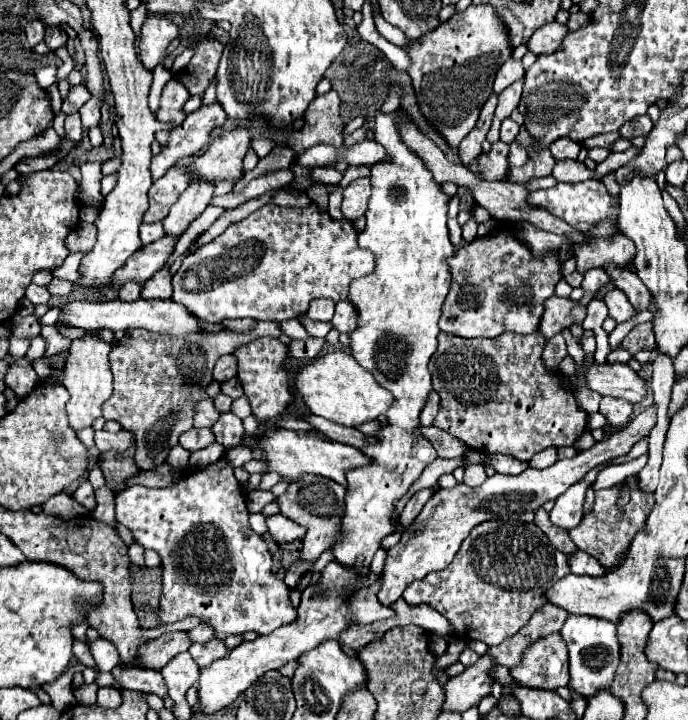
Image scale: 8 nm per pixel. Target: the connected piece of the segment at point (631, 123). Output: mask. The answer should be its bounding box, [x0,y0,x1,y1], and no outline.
[618,114,652,140]

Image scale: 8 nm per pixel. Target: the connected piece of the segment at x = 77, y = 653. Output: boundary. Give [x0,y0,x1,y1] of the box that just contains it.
[72,640,97,668]

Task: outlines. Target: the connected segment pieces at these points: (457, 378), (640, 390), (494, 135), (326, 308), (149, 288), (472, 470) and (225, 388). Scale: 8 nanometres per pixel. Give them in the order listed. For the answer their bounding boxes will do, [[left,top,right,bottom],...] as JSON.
[[430,334,588,462],[586,364,646,402],[488,80,522,144],[308,300,334,321],[140,266,172,298],[464,464,486,486],[221,376,244,400]]

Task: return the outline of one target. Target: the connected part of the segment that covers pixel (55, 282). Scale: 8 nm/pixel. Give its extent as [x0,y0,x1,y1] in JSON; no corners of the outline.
[46,278,72,296]

